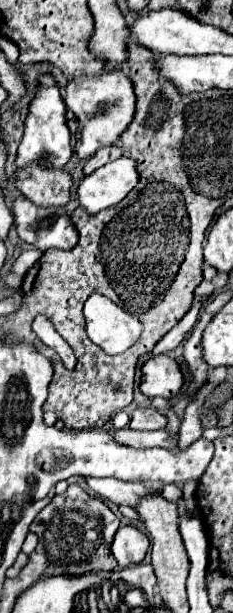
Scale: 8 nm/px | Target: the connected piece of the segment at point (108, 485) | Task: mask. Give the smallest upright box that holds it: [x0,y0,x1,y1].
[87,477,147,507]

